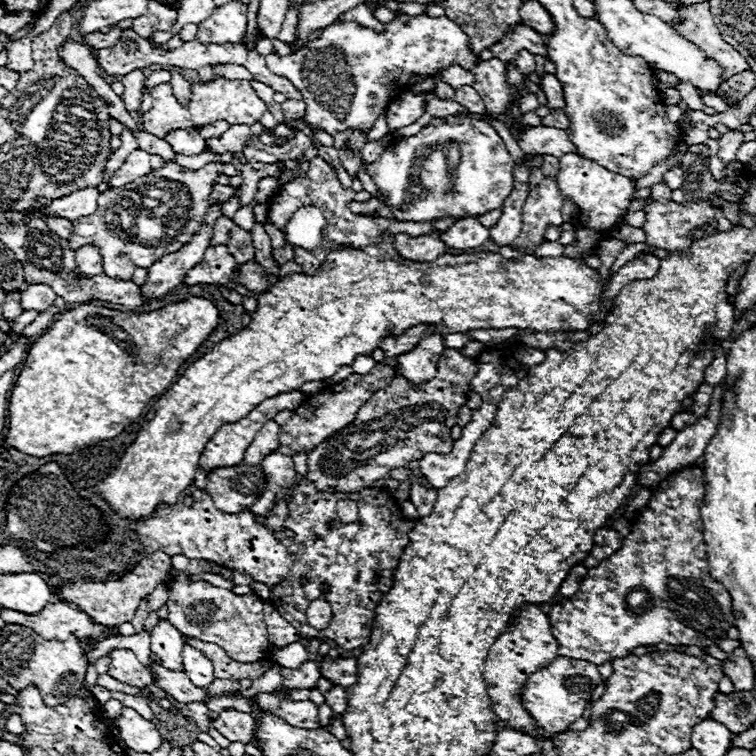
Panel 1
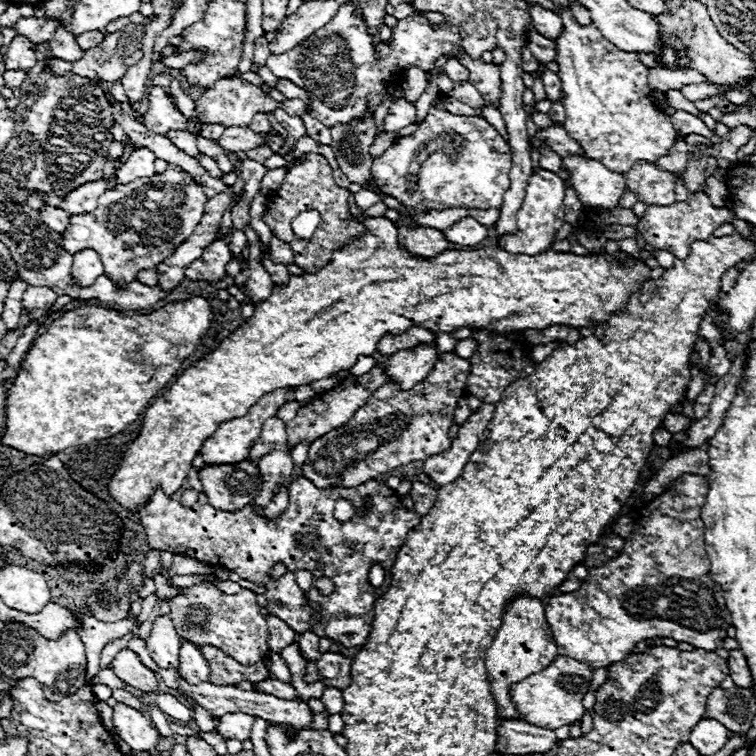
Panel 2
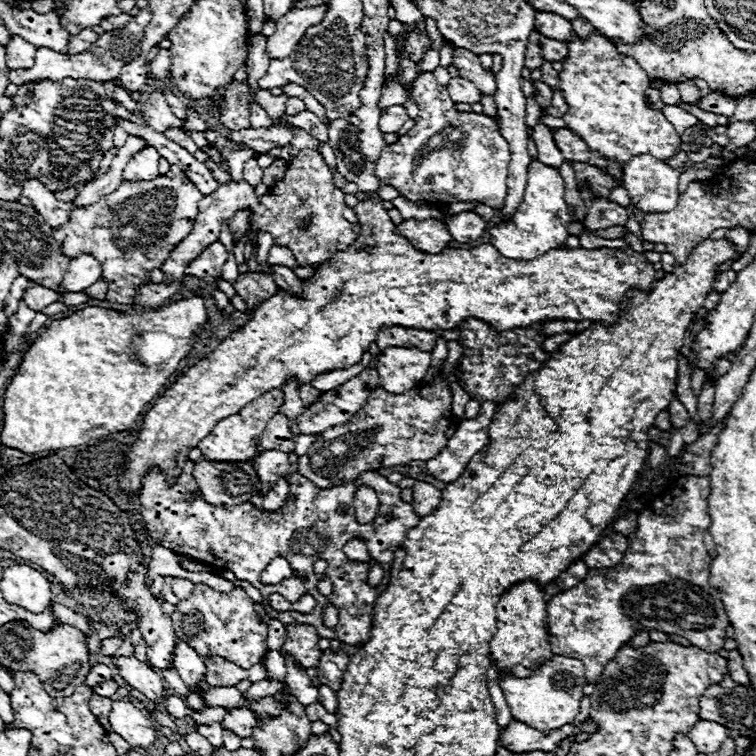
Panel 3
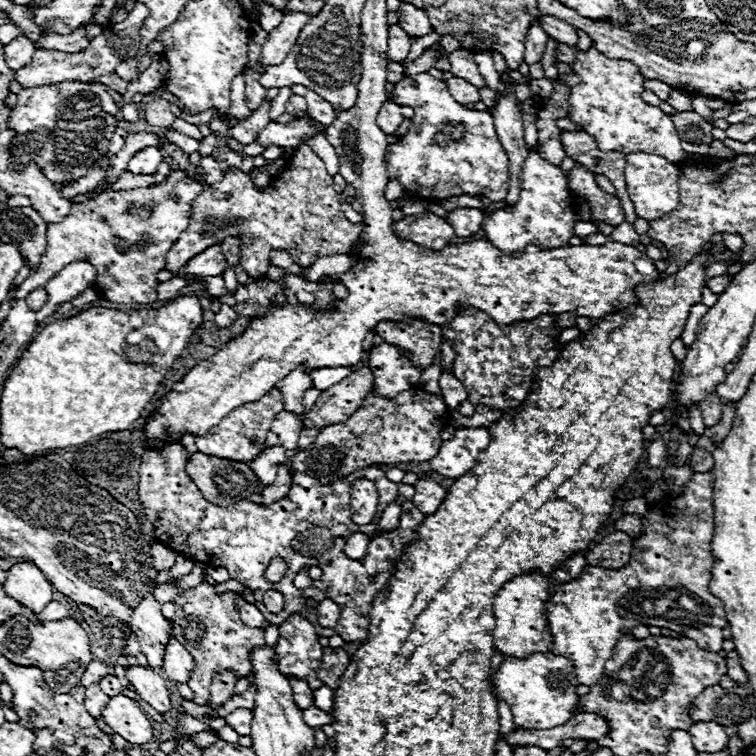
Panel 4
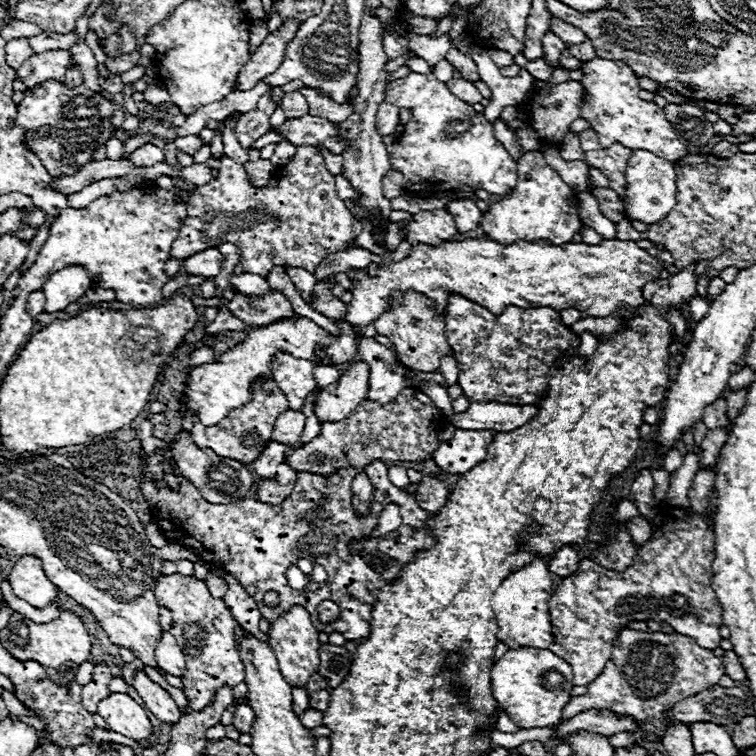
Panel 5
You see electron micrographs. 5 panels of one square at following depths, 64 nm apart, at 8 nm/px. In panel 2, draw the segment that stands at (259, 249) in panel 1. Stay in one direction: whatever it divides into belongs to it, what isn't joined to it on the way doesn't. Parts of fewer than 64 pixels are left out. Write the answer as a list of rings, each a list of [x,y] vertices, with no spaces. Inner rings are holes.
[[[266,252],[264,254],[264,258],[262,258],[262,264],[264,264],[264,268],[266,268],[266,272],[270,274],[270,278],[272,278],[272,282],[274,284],[286,284],[288,282],[288,270],[282,266],[282,264],[274,264],[272,260],[270,260],[270,256],[268,256],[270,252]]]

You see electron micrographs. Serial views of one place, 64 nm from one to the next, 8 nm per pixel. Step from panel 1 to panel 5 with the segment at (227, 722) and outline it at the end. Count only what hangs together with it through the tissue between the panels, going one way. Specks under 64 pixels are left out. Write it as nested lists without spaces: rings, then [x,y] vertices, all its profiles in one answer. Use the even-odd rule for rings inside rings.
[[[244,704],[236,706],[236,712],[232,716],[232,726],[238,728],[240,734],[244,734],[244,732],[250,732],[252,722],[254,722],[254,710],[250,706],[244,706]]]

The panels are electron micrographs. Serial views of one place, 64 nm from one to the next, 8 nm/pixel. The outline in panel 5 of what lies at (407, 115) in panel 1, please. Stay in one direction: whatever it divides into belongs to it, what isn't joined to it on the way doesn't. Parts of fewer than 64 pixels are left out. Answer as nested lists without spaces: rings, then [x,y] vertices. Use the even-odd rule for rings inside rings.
[[[382,102],[378,114],[376,114],[376,128],[378,128],[378,134],[382,136],[390,136],[394,134],[396,126],[400,124],[400,116],[398,116],[398,106],[394,104],[388,104],[388,102]]]

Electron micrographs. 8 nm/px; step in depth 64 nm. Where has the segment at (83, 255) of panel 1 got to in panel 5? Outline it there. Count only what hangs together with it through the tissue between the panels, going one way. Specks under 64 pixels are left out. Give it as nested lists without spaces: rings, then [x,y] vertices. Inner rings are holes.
[[[66,266],[52,274],[46,284],[44,284],[44,294],[46,294],[46,304],[44,312],[60,312],[64,310],[70,302],[76,302],[88,288],[92,280],[82,266]]]

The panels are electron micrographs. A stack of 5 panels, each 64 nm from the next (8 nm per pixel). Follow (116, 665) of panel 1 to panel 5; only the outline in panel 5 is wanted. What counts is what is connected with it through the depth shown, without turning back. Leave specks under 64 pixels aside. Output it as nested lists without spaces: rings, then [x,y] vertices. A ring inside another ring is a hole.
[[[136,672],[134,674],[134,684],[132,684],[138,692],[138,696],[144,700],[146,708],[162,722],[166,724],[176,724],[182,716],[182,710],[176,706],[176,702],[172,700],[172,696],[156,682],[152,682],[148,678],[148,674],[144,672]]]

